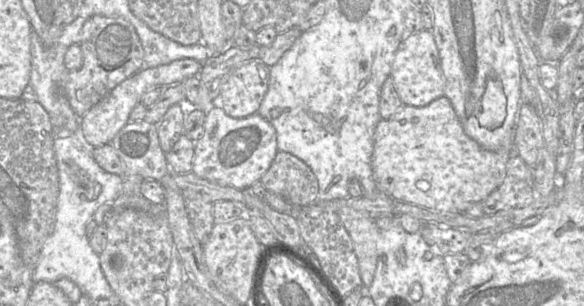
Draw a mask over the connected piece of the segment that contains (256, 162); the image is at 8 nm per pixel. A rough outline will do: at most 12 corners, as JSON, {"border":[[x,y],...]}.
{"border":[[257,113],[205,114],[191,172],[239,190],[260,181],[278,152]]}

